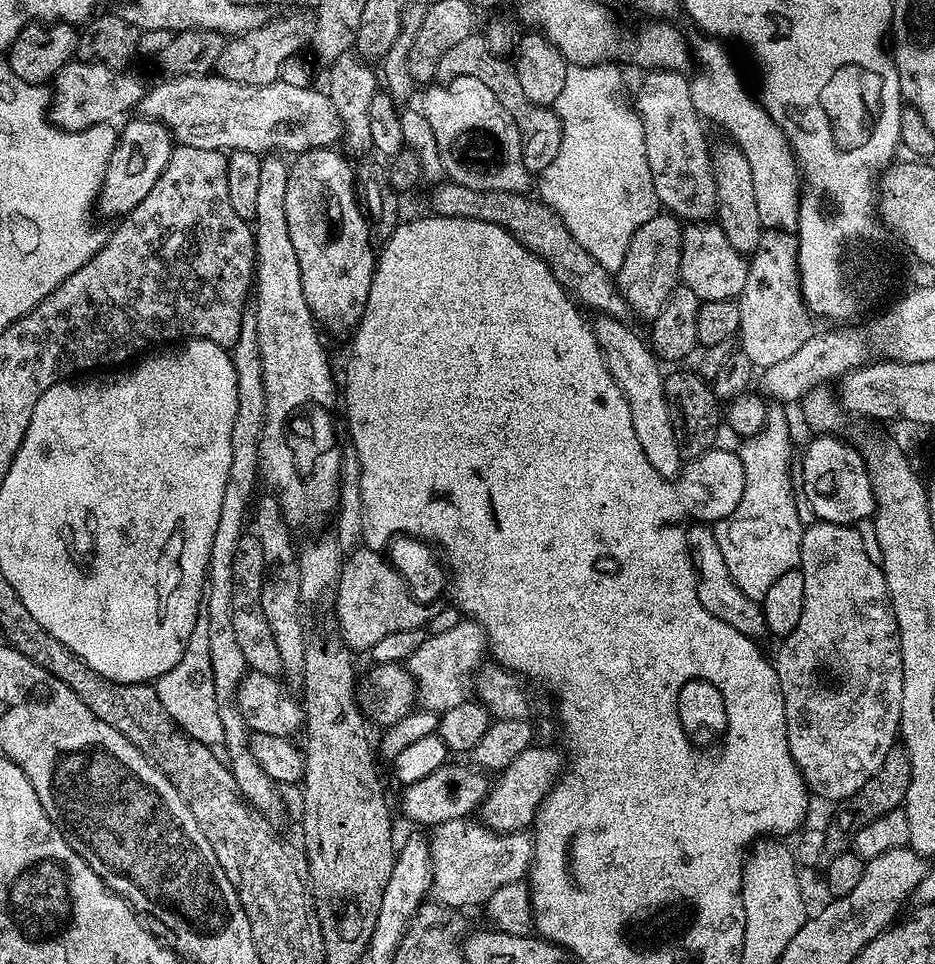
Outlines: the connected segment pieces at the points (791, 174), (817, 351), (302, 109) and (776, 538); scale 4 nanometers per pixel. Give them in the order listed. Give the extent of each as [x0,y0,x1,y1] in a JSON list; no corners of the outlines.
[[689,33,802,231],[763,328,861,401],[138,74,342,154],[714,406,806,598]]

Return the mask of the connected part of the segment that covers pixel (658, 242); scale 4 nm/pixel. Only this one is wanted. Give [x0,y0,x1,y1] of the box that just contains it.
[614,214,683,318]

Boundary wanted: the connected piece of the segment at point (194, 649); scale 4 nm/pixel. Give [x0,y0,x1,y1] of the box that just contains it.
[154,606,225,748]

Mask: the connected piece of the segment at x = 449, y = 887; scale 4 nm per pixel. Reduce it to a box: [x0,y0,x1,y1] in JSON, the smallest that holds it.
[430,820,533,909]

